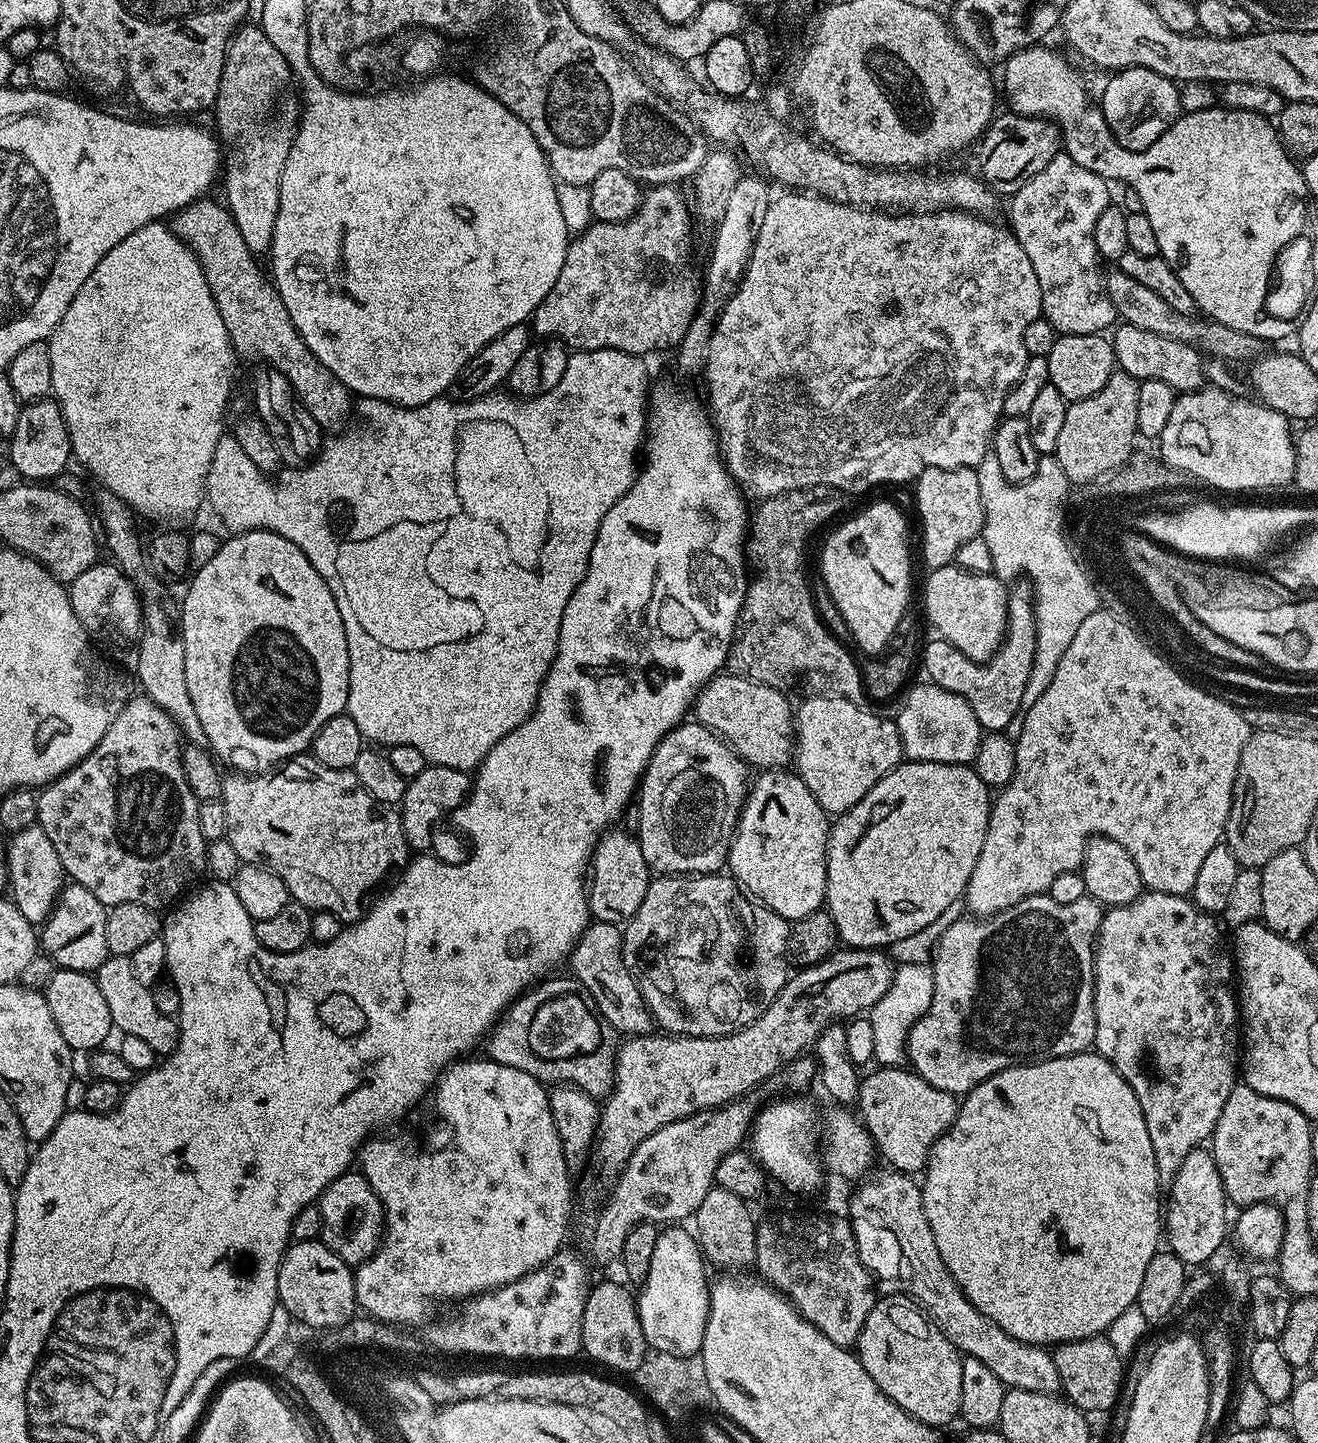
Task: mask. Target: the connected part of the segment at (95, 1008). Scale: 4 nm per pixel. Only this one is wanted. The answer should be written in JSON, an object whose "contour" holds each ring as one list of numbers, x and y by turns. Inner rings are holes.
{"contour":[[56,970,47,987,43,989,46,1002,50,1006,50,1014,54,1014,54,1026,58,1026,58,1034,66,1038,73,1053,91,1054,103,1049,108,1035,114,1032,110,1009,106,1007,106,998,102,998,102,990,98,990,95,975,78,970]]}

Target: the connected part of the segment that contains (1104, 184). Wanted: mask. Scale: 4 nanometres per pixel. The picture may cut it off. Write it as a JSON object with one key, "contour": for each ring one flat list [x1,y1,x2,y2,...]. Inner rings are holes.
{"contour":[[1063,150,1057,152,1034,178,1011,193,1012,205,1008,208,1010,231,1022,250,1026,250,1034,274,1038,274,1043,319,1049,320,1057,333,1066,336,1104,334,1118,320,1114,302,1110,302,1104,285,1105,273,1100,273,1102,261,1092,237,1094,222,1098,222,1102,210,1110,207,1110,184,1099,171,1091,172,1088,167,1087,163,1074,162]]}

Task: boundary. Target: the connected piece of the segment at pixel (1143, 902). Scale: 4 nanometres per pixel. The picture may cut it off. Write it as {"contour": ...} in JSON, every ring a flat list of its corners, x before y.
{"contour":[[1145,891,1138,899,1117,908,1105,911,1100,932,1096,936,1096,981,1094,982,1094,1018,1096,1019,1095,1051,1106,1058,1126,1078,1130,1090,1138,1098,1138,1106,1142,1106,1142,1114,1146,1118,1146,1130,1150,1130,1150,1142,1154,1142,1154,1158,1158,1166,1161,1181,1171,1181,1182,1162,1192,1151,1201,1147,1211,1137,1214,1126,1218,1122,1218,1114,1222,1114,1222,1106,1226,1106,1226,1098,1230,1098,1230,1090,1238,1083,1238,1056,1234,1049,1238,1044,1238,992,1234,987,1234,959,1230,951,1229,941,1224,941,1225,929,1221,921,1211,912,1203,912,1196,907,1188,896,1175,896,1165,892]]}

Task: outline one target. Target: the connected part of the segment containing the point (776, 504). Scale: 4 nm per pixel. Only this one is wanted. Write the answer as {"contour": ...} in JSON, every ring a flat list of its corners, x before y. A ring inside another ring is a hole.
{"contour":[[825,484,818,485,817,488,803,488,802,490,794,490,793,492,783,492,777,496,769,496,763,501,764,504,760,509,755,509,754,515,750,520,750,535,746,541,746,560,750,565,750,579,748,582,748,593,744,599,744,605,740,611,740,623,738,631,732,641,732,651,730,653,731,659,736,660,735,671,741,676,746,676,748,679,765,684,771,688,778,688,781,690,789,690,788,688,801,688,804,694,811,694,813,696,841,696,850,702,858,705,863,705,866,700,866,693,864,691,864,678,862,675,861,665,856,665,856,660,847,652,846,649,840,645,840,640,827,628,826,625,820,621,820,612,816,609,816,600,812,597,812,588,808,585,808,580,804,577,804,543,808,540,808,535,815,530,819,524,824,524,827,520,835,521,836,515,840,512,840,507,843,506,845,497,838,488,828,488]]}

